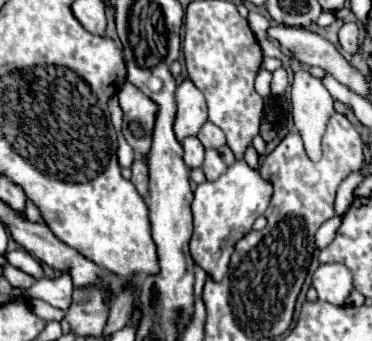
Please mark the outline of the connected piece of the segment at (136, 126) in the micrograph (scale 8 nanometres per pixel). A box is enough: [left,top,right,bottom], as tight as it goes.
[118,82,158,156]

